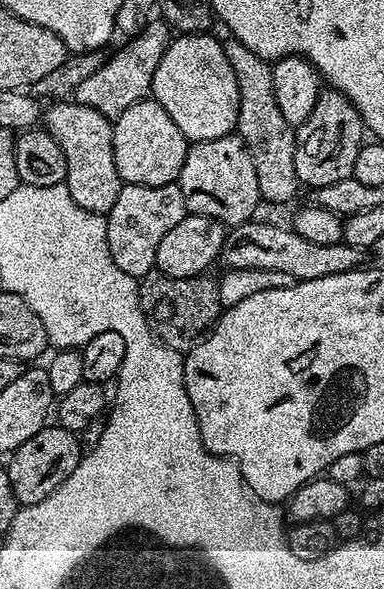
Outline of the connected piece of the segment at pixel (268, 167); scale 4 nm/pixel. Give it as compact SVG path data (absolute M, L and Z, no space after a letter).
M231 37L223 40L226 61L238 77L238 121L236 131L240 140L250 149L254 161L254 173L258 173L258 189L261 200L267 203L288 203L301 190L302 184L294 173L294 153L296 152L296 133L282 117L278 101L274 101L274 81L272 63L258 57L254 49L246 49L242 41Z

